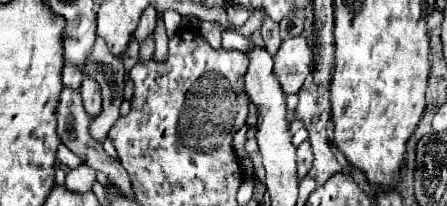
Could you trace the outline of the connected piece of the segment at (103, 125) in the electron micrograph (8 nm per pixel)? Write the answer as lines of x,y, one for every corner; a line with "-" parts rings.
96,39
90,61
86,63
84,73
92,75
102,89
102,111
90,123
92,139
102,145
108,137
112,125
120,119
120,105
124,101
124,63
120,57
112,55
102,39

